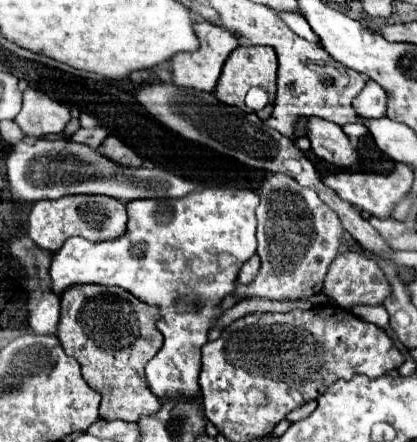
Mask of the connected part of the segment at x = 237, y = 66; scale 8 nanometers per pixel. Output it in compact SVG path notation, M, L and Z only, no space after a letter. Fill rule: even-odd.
M238 46L226 60L220 80L216 84L216 98L224 104L232 104L238 106L242 110L246 110L244 104L244 96L250 88L264 88L270 96L270 104L266 104L262 110L258 110L258 116L262 120L266 120L272 112L272 102L274 102L274 94L276 94L276 70L278 70L278 60L276 60L276 52L272 46Z

